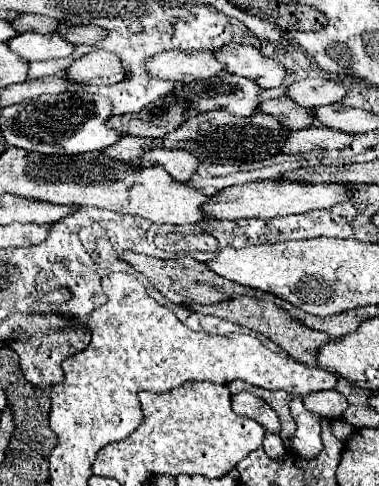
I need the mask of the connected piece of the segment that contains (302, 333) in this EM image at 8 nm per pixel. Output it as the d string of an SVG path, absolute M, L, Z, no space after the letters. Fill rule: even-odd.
M234 296L234 298L228 298L228 300L222 300L218 304L212 304L212 306L200 306L200 304L190 304L190 310L196 312L196 314L210 314L210 316L216 316L216 318L222 318L222 320L228 320L228 322L234 322L234 324L240 324L244 328L250 328L266 338L270 338L272 342L276 342L282 350L286 350L294 360L306 364L306 366L316 366L316 368L322 368L316 360L316 354L318 350L328 344L328 342L334 342L334 338L318 332L318 330L312 330L308 326L304 326L300 320L292 318L286 310L278 308L272 300L258 300L254 296Z

